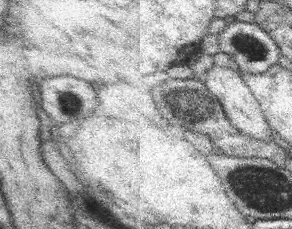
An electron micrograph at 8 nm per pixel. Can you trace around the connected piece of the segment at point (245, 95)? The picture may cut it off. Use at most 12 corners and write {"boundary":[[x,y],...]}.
{"boundary":[[213,65],[204,80],[243,134],[274,130],[243,73]]}

